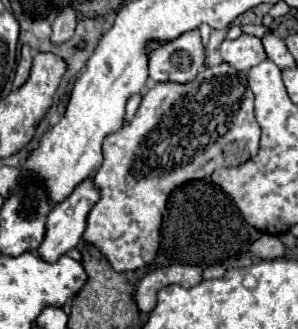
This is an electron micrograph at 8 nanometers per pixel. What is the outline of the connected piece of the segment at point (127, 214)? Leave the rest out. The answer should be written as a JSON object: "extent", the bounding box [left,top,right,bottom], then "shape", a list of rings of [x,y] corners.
{"extent":[83,62,261,272],"shape":[[[223,62],[205,68],[193,82],[155,84],[133,120],[103,142],[103,164],[95,172],[101,200],[91,208],[83,240],[95,244],[117,272],[153,262],[167,196],[183,182],[209,176],[223,166],[239,166],[259,152],[261,128],[253,112],[247,76]]]}

